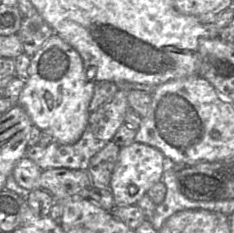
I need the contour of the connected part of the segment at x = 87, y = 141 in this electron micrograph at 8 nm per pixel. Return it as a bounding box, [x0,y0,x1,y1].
[25,89,130,170]

